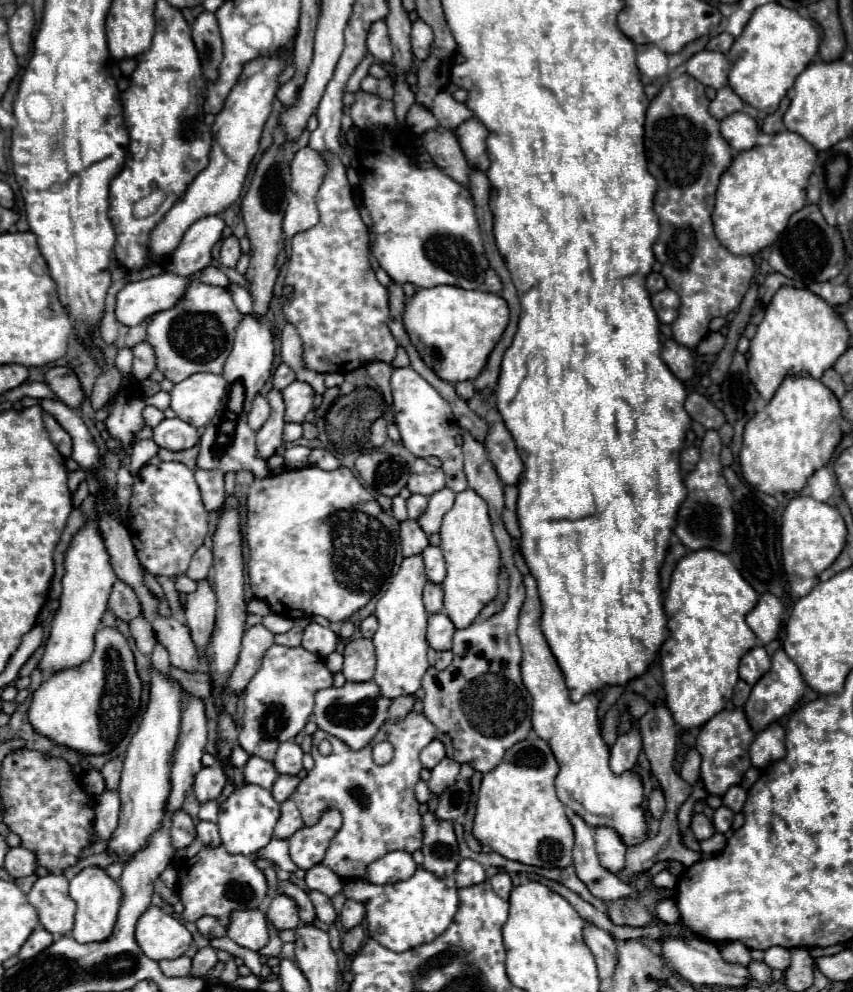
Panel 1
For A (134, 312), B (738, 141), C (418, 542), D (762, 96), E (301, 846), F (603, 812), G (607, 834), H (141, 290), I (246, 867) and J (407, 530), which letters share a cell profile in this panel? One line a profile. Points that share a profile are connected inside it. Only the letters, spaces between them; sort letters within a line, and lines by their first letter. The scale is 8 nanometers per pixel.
A H
B
C J
D
E
F
G
I

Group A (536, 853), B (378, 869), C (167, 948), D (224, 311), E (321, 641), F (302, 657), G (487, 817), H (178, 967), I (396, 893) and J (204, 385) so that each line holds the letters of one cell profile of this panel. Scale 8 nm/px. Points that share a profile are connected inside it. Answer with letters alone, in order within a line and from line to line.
A G
B
C
D
E
F
H
I
J

